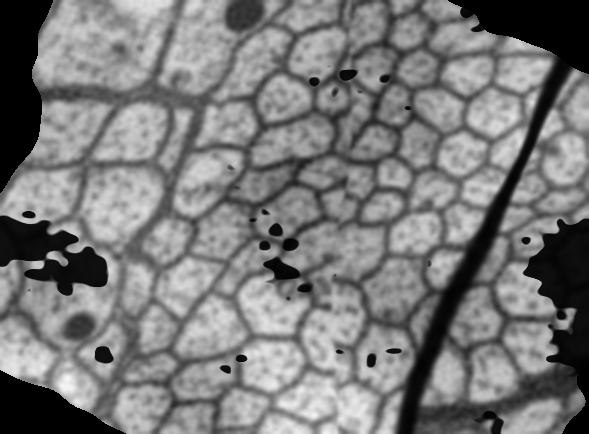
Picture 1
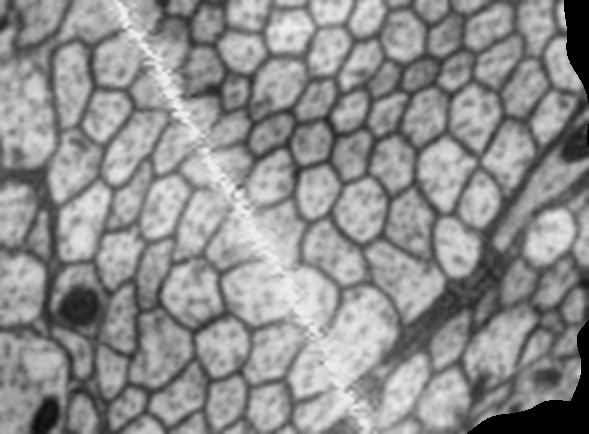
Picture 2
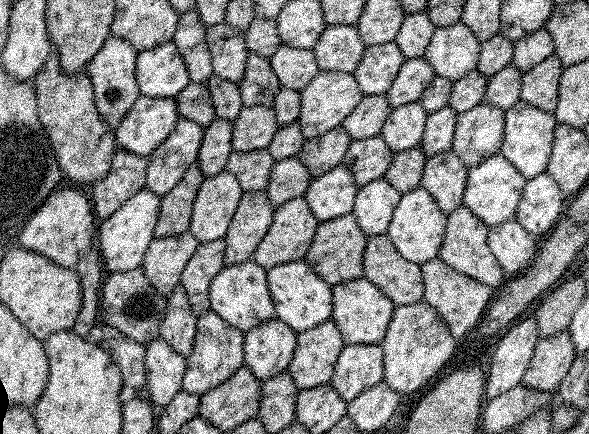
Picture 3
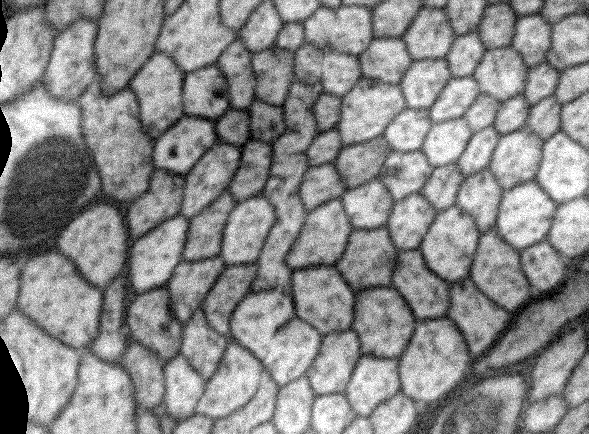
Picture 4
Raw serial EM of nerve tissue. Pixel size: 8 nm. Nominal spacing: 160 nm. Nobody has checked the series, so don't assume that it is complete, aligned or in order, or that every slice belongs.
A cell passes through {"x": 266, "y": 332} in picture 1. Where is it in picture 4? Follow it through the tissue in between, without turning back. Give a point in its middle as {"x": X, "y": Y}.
{"x": 261, "y": 323}

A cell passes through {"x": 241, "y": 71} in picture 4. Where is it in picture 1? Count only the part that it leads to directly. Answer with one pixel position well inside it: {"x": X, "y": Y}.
{"x": 371, "y": 21}

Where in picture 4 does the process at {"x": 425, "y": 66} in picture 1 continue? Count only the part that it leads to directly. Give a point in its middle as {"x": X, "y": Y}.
{"x": 310, "y": 68}

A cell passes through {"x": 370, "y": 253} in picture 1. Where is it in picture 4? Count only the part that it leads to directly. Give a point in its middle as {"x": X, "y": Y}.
{"x": 326, "y": 233}

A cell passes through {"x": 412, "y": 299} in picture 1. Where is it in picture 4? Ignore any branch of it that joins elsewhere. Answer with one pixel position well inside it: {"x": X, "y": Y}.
{"x": 370, "y": 261}

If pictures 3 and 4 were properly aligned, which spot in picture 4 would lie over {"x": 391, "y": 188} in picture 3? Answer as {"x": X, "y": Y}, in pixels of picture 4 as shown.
{"x": 438, "y": 200}

